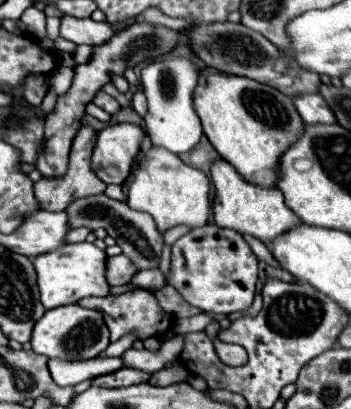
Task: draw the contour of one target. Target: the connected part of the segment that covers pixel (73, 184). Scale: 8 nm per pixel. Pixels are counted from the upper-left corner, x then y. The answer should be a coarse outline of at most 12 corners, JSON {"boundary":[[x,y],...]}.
{"boundary":[[81,126],[71,144],[69,172],[41,178],[41,210],[103,194],[107,184],[91,168],[97,132]]}

